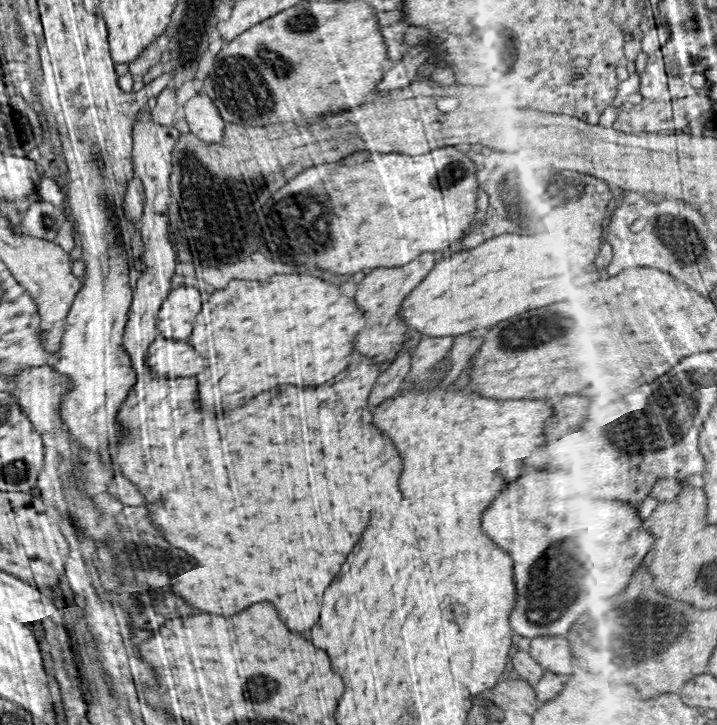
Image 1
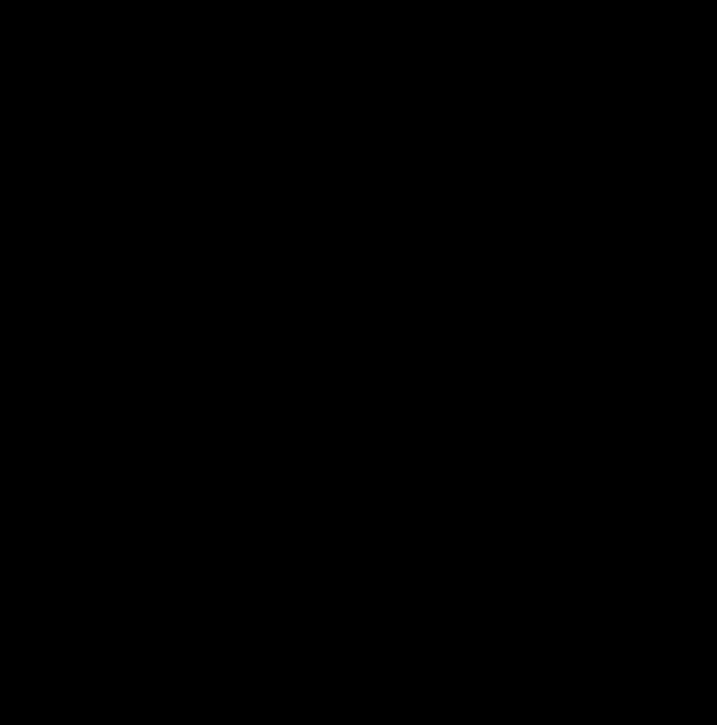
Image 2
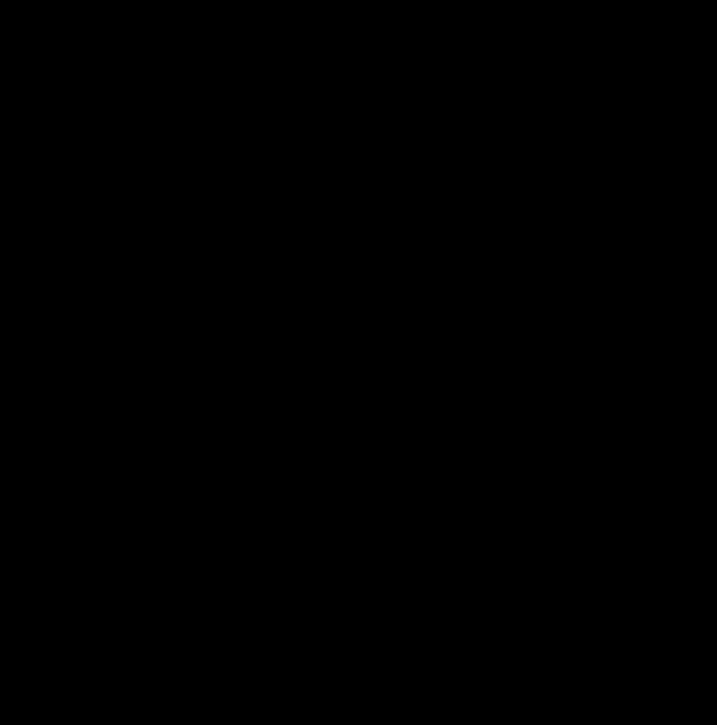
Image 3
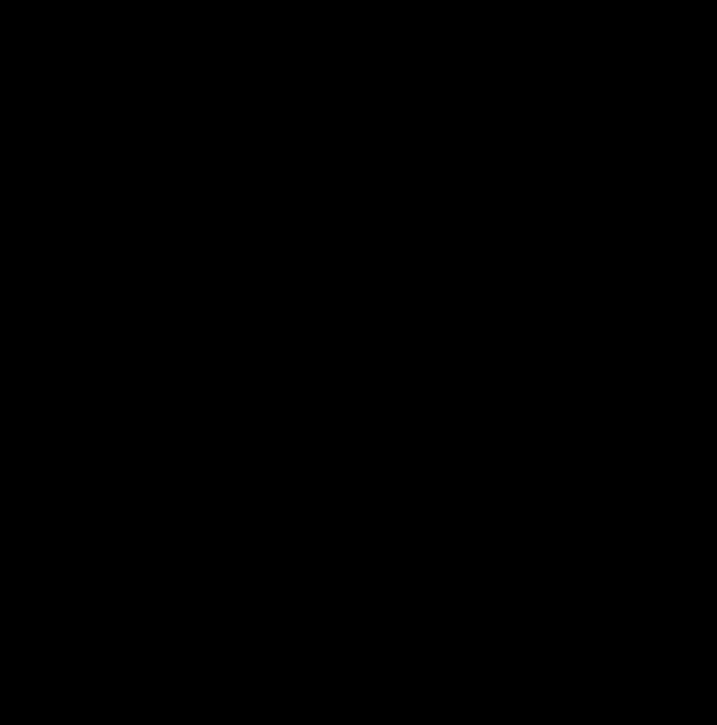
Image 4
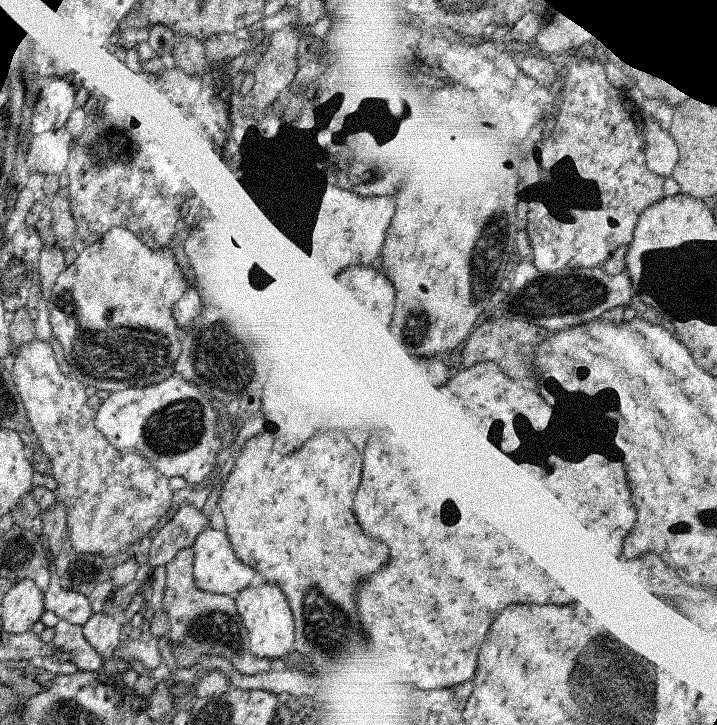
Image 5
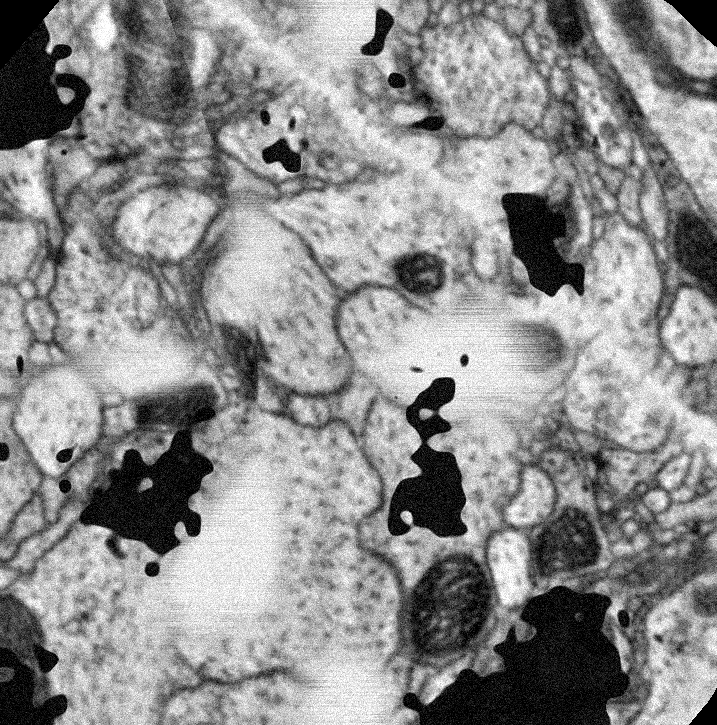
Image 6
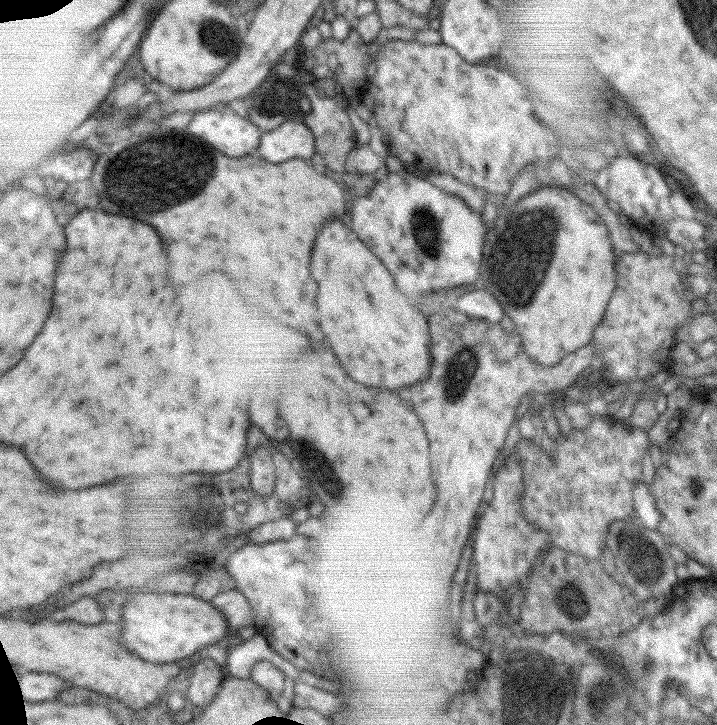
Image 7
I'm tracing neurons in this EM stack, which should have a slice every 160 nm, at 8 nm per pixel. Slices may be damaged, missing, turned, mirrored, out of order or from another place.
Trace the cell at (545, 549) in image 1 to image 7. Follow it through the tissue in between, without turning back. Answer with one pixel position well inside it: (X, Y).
(165, 626)

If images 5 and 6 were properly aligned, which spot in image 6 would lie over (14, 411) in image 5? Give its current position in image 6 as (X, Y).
(668, 261)

